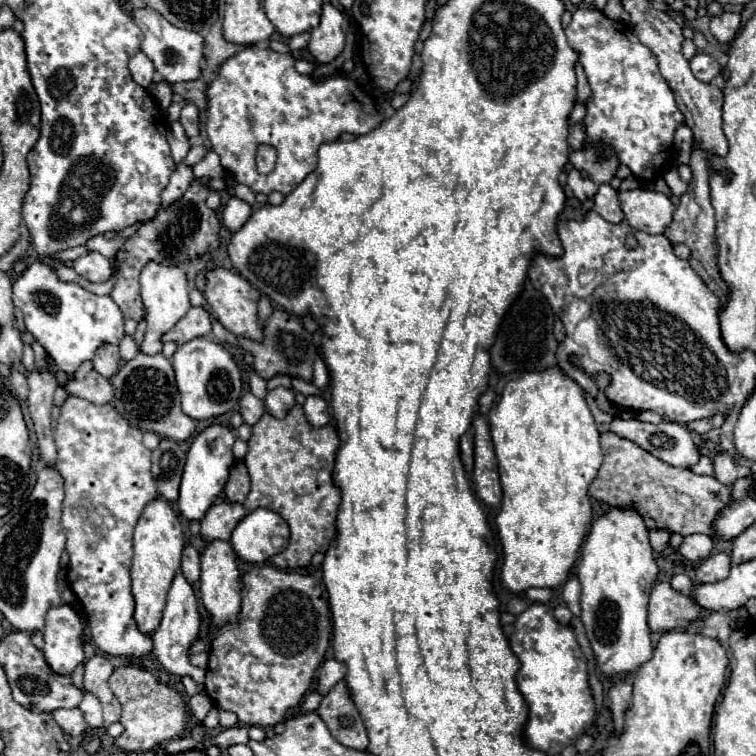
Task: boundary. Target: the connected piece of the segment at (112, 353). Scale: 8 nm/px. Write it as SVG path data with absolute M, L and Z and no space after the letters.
M101 345L95 351L93 357L93 369L99 371L103 377L113 377L117 373L121 365L121 357L119 357L119 347L117 345Z

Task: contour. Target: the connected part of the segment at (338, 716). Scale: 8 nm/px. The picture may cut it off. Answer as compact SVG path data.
M345 681L337 683L321 701L317 709L319 717L327 723L331 735L351 749L367 749L367 729L363 725L363 719L353 705L353 699L349 695L349 689Z

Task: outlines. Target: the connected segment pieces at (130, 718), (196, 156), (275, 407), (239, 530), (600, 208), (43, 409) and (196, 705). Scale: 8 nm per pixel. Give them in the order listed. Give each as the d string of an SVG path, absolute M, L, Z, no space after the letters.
M119 667L113 671L109 679L111 691L117 701L123 705L123 713L119 723L123 725L123 733L113 739L113 747L123 753L131 751L151 751L159 743L175 739L185 729L185 701L183 697L169 685L157 681L149 671Z
M195 145L195 147L191 147L191 151L187 153L187 157L185 157L185 161L183 161L183 163L193 167L195 163L199 163L199 161L205 157L205 153L207 153L207 151L205 151L205 147L201 147L201 145Z
M285 387L271 389L263 399L263 403L269 415L273 415L275 419L283 419L289 413L289 409L295 405L293 389L285 389Z
M255 509L241 519L231 535L233 551L249 563L263 563L269 557L277 555L281 549L271 545L271 535L281 535L289 539L287 523L269 509Z
M599 185L599 191L595 195L595 211L607 219L609 223L621 223L623 221L623 211L619 207L617 191L611 185Z
M33 371L27 375L27 381L29 381L27 407L35 425L39 459L45 461L47 467L53 467L57 451L51 433L51 407L53 407L53 393L57 389L57 379L49 371Z
M193 695L193 697L189 699L189 707L191 707L193 715L197 717L197 721L203 721L203 717L207 715L207 711L209 711L213 705L211 705L209 699L205 699L203 695Z

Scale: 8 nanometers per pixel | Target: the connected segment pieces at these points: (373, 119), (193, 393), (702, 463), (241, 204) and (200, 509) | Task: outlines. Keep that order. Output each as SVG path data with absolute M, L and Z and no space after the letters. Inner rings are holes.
M243 49L237 55L229 57L219 73L207 85L207 137L211 141L211 149L219 155L221 165L229 171L237 183L251 187L253 193L279 191L289 195L295 185L299 185L317 163L317 149L321 143L335 141L341 133L365 135L379 127L385 121L383 109L377 99L365 93L355 81L345 78L342 74L315 79L311 75L301 75L293 67L293 57L275 53L271 49ZM261 143L269 143L277 149L277 165L271 173L261 175L255 167L255 151Z
M207 337L191 339L175 351L175 355L171 357L171 363L175 369L175 381L181 395L183 413L189 415L191 419L197 419L197 421L215 419L237 405L241 395L241 373L231 353L223 345Z
M701 453L701 459L697 465L693 465L693 471L699 475L713 475L713 461L705 453Z
M231 197L231 199L223 205L221 223L223 223L223 227L225 227L227 231L235 233L235 231L239 231L239 229L247 223L249 215L251 215L251 205L245 203L245 201L241 201L241 199L237 199L237 197Z
M211 425L205 431L201 431L191 443L183 471L183 485L179 489L179 499L177 499L177 509L185 519L201 521L205 511L213 505L213 499L223 491L229 479L229 469L233 465L233 453L231 453L233 441L235 433L227 425Z

